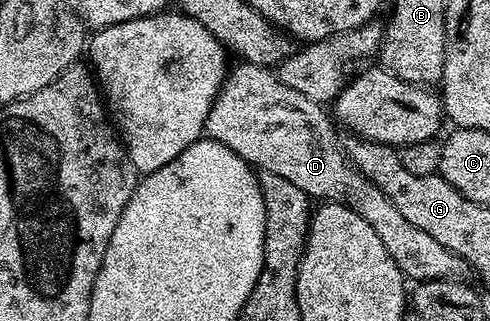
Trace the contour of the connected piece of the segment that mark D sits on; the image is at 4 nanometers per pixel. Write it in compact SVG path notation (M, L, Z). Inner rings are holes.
M247 62L237 65L237 68L235 65L225 76L216 101L212 103L212 109L204 123L207 139L230 146L230 150L234 150L234 154L251 164L253 169L278 174L289 182L294 182L294 186L298 186L298 190L305 192L309 198L320 202L347 204L353 208L362 218L366 218L366 222L370 222L370 226L374 226L374 234L382 238L382 246L386 246L390 258L394 258L398 270L402 270L409 281L464 280L469 275L469 266L461 256L446 250L446 246L430 238L426 230L418 230L418 226L412 225L398 211L398 206L394 206L394 202L390 202L390 198L386 198L386 194L382 194L382 190L378 190L374 182L370 182L370 178L366 178L353 166L345 145L342 140L340 144L339 138L336 137L337 125L325 105L306 98L306 94L298 94L298 90L292 89L291 86L286 86L286 82L277 78L271 67Z

